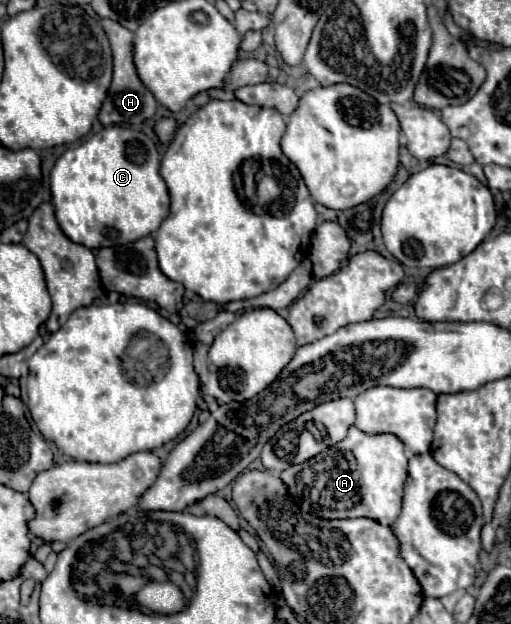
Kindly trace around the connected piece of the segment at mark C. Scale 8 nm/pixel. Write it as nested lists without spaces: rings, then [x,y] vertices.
[[[117,125],[103,127],[99,133],[69,147],[55,163],[51,171],[51,195],[55,205],[57,223],[63,233],[73,241],[89,249],[127,245],[159,229],[169,215],[169,191],[159,175],[159,151],[145,133],[121,129]]]

